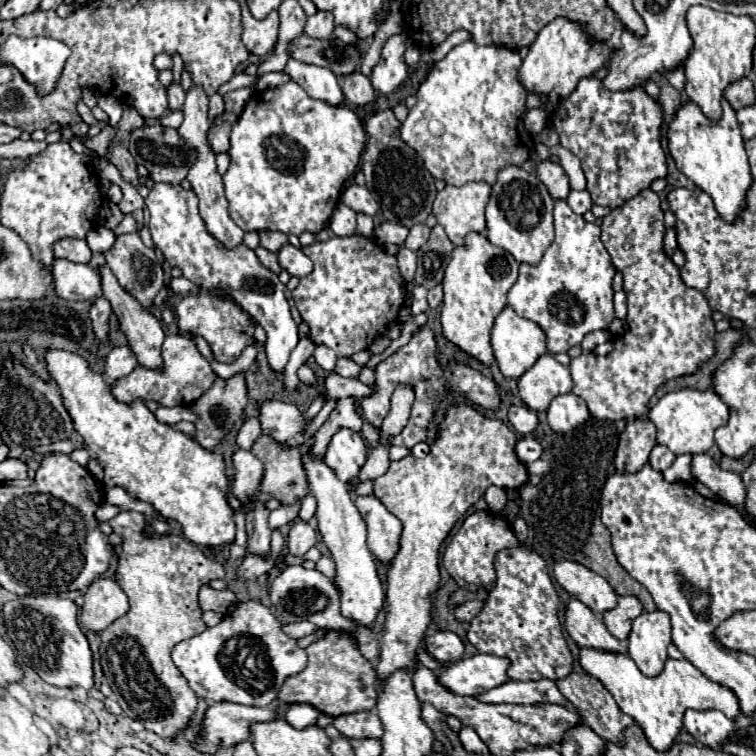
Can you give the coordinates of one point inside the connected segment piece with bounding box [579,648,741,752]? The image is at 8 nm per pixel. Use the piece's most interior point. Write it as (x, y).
(657, 704)

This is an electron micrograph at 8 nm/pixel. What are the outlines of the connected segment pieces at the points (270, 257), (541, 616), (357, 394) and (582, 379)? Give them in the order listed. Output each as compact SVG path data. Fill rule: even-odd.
M261 246L255 250L255 254L257 254L259 262L261 262L265 268L269 268L269 270L271 270L271 272L275 272L275 274L279 274L279 272L281 272L281 266L279 266L279 262L277 262L275 254L267 252L267 250L265 250L265 248L261 248Z
M525 546L507 548L495 554L495 572L497 572L497 586L487 594L483 610L471 620L467 638L469 642L485 654L505 656L511 660L511 666L507 670L509 678L513 680L541 680L549 678L553 682L565 678L573 670L573 654L569 650L567 638L563 634L563 624L559 620L559 596L549 576L549 564L543 556L539 556L533 550L527 550Z
M329 374L325 380L325 390L329 398L367 398L375 392L373 386L365 386L359 380L349 380L341 378L339 374Z
M641 190L621 208L611 210L601 224L601 242L613 258L615 270L623 274L627 292L627 328L615 340L607 356L581 354L571 360L573 394L587 402L597 420L645 418L649 398L667 380L695 374L715 354L713 308L707 298L683 284L679 268L663 250L663 210L653 190Z

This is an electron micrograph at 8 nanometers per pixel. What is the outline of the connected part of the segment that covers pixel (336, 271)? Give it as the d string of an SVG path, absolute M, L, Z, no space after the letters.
M347 236L331 238L327 242L315 242L301 248L305 256L313 262L313 272L299 280L299 286L293 290L295 306L305 324L309 324L309 338L315 344L331 348L339 358L349 358L355 352L367 350L373 340L387 332L387 326L397 320L399 310L405 304L405 280L397 266L397 256L387 254L375 240L365 236Z

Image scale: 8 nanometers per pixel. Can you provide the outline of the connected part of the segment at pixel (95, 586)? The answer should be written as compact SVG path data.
M97 578L85 592L81 624L95 632L105 630L111 622L127 612L127 596L113 578Z

